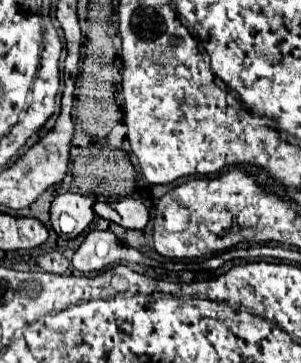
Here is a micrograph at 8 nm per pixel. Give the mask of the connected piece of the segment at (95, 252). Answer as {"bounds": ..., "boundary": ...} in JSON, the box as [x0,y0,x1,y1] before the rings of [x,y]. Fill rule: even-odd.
{"bounds":[72,230,152,272],"boundary":[[[92,230],[82,246],[74,252],[72,266],[80,272],[100,272],[106,266],[130,262],[130,264],[152,264],[150,258],[134,248],[126,248],[112,232]]]}

